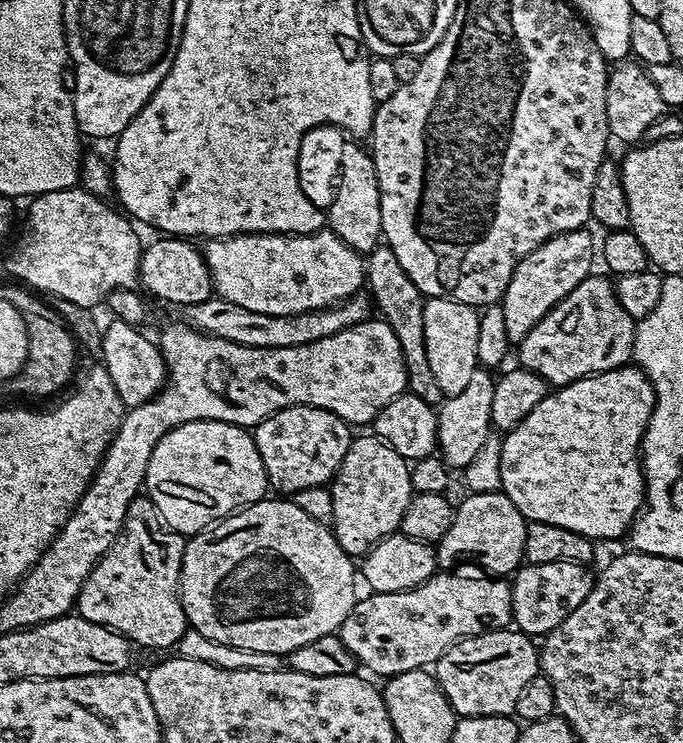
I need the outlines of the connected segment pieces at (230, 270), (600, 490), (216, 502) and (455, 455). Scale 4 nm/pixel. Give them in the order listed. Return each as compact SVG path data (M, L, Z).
M330 230L311 232L305 236L290 236L287 234L245 234L242 236L230 236L227 238L212 238L207 241L208 248L203 249L204 262L208 265L208 273L212 276L212 287L215 295L224 300L234 302L234 306L246 306L246 310L254 310L258 314L274 314L275 316L289 316L290 314L302 314L315 308L327 308L346 299L347 296L357 295L365 283L364 260L361 253L354 251L342 238L338 238Z
M625 366L599 372L593 376L587 376L581 380L575 380L573 384L565 384L549 391L540 402L528 414L524 420L518 422L506 432L500 444L500 457L502 458L502 482L501 489L518 506L518 510L529 522L550 522L550 526L562 526L562 530L574 530L574 534L582 534L588 540L616 540L620 535L631 529L632 523L640 515L644 504L644 469L642 467L642 445L644 443L644 431L652 417L652 411L656 405L656 391L652 383L648 381L648 375L639 366Z
M195 420L170 430L154 446L150 454L150 466L146 466L144 488L154 502L160 519L172 531L191 538L216 521L231 516L233 512L265 499L267 492L264 491L269 491L270 485L262 466L262 454L258 454L256 437L249 429L239 428L230 422Z
M478 366L470 374L470 382L458 394L447 397L439 405L436 414L436 447L438 455L449 469L462 470L473 458L478 458L478 450L489 443L488 431L493 431L491 407L497 377L489 369Z

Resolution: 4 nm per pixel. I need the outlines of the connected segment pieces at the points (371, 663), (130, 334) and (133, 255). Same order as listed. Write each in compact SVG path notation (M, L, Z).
M440 570L435 576L431 576L426 582L422 582L417 588L407 588L401 592L372 592L368 597L357 599L356 605L350 610L350 614L342 622L342 626L338 630L340 641L346 646L346 650L350 650L350 654L354 654L357 665L369 668L372 672L377 672L380 678L387 678L394 674L402 674L406 670L414 670L415 668L428 668L435 665L440 655L447 650L451 644L457 640L464 640L468 636L480 636L483 632L491 632L493 630L504 630L512 624L512 585L507 579L493 578L488 574L479 574L480 576L459 576L456 570Z
M109 319L102 328L99 355L104 356L102 367L110 374L110 382L114 382L114 390L118 390L118 398L125 409L137 408L148 400L152 400L166 383L164 359L155 339L147 340L141 329L128 325L122 320Z
M83 186L35 197L24 216L24 229L8 252L9 274L40 292L49 292L52 298L74 302L89 310L95 309L95 304L99 305L115 288L135 289L140 279L142 239L132 229L133 221L123 211L112 209L108 202Z

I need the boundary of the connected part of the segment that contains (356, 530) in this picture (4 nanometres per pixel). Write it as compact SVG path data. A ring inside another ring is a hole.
M375 434L357 435L353 439L350 450L346 450L346 458L341 462L340 469L330 481L330 487L334 498L334 518L330 527L336 535L338 546L342 546L342 550L346 550L346 554L353 558L363 557L376 543L399 529L402 514L406 514L406 506L414 495L410 482L409 461L400 457L390 445L379 440Z

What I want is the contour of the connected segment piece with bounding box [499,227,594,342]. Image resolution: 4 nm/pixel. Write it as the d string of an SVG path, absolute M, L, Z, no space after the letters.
M582 227L552 236L518 262L504 291L504 298L499 301L502 315L506 317L509 341L518 342L526 338L526 334L530 334L530 330L534 330L534 326L538 326L538 322L542 322L542 318L546 318L546 314L558 306L558 302L562 302L562 298L566 298L574 286L578 286L578 282L593 275L594 244L592 248L592 236L588 231L587 227Z

